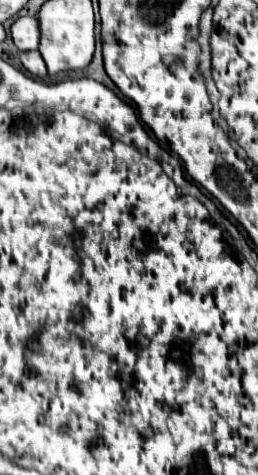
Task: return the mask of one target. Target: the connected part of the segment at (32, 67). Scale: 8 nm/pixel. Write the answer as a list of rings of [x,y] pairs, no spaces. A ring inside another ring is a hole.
[[[25,51],[25,53],[21,53],[21,63],[31,75],[41,77],[41,79],[47,77],[47,67],[45,67],[45,61],[43,61],[39,51]]]

